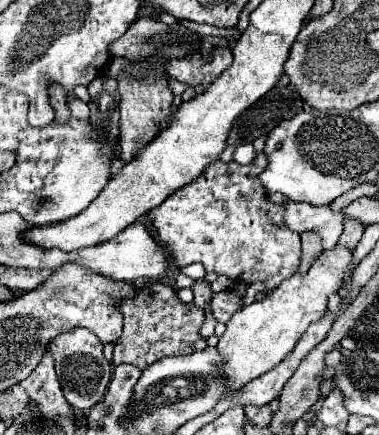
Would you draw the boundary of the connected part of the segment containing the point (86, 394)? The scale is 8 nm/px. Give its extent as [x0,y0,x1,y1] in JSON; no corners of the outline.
[49,328,111,410]

